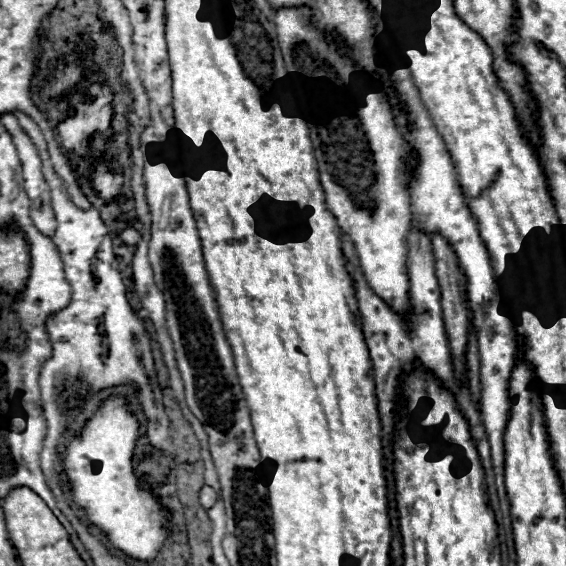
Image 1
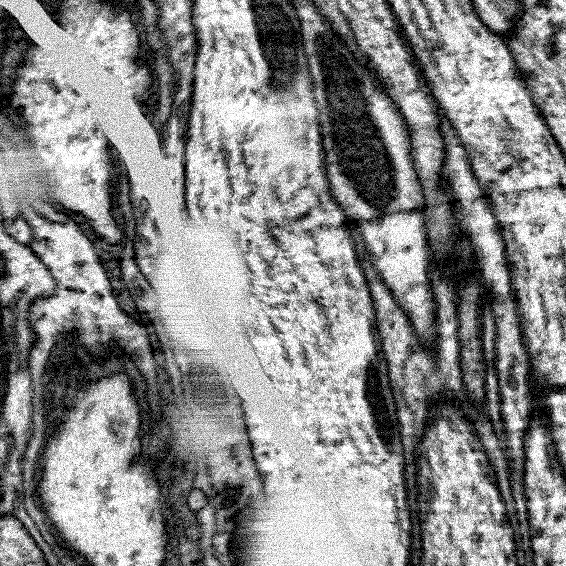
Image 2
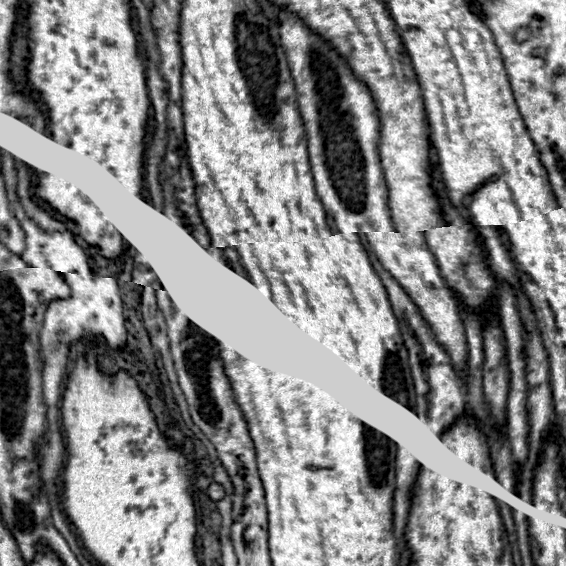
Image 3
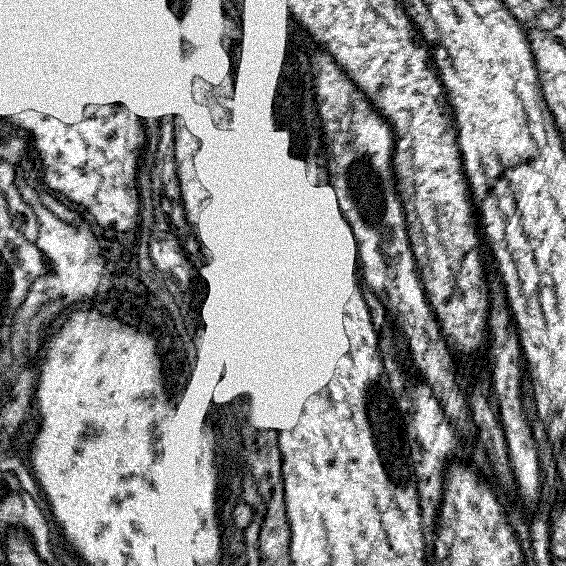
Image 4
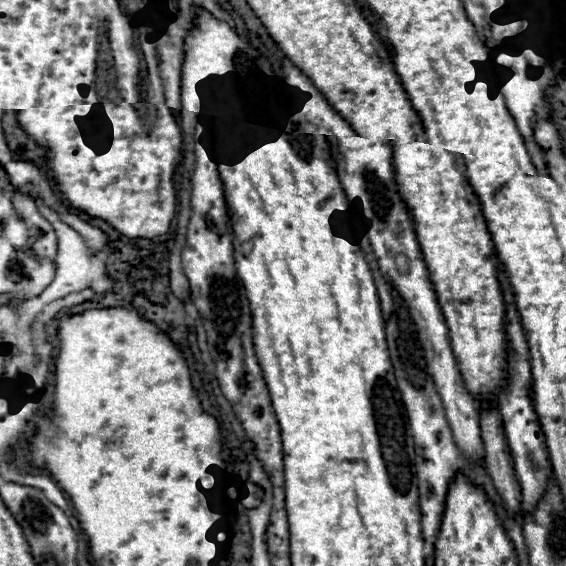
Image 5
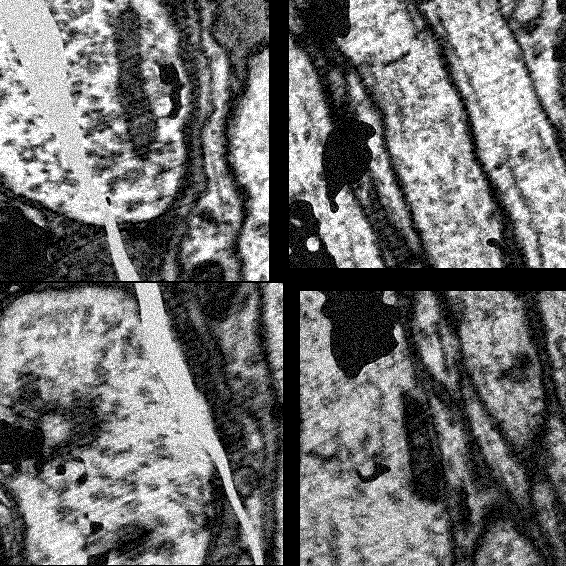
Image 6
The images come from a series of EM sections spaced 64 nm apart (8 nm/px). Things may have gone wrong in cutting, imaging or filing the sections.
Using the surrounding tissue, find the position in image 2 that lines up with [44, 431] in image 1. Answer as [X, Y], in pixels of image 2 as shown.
[34, 437]

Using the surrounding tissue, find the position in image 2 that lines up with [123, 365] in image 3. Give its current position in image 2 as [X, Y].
[112, 333]

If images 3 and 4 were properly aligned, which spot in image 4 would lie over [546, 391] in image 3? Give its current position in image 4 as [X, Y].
[535, 410]

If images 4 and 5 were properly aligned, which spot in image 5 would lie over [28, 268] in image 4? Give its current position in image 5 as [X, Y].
[49, 275]

